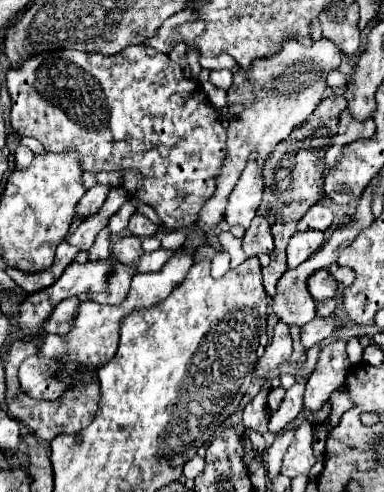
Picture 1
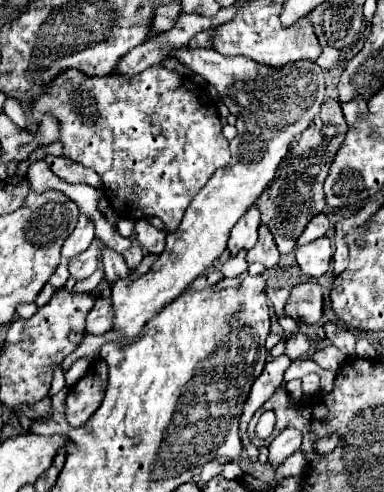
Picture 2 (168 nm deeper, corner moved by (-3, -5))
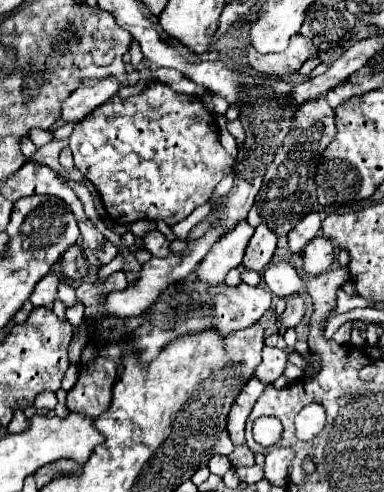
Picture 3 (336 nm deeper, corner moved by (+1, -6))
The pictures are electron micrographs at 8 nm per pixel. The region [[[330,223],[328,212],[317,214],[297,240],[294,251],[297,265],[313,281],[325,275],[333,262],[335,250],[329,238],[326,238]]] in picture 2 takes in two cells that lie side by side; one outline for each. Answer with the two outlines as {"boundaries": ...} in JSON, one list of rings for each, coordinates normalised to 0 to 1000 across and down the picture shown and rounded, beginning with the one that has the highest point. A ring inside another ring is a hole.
{"boundaries":[[[[854,431],[826,435],[792,461],[792,470],[776,482],[773,498],[807,496],[807,492],[849,480],[849,472],[859,465],[859,453]]],[[[849,480],[813,490],[807,496],[773,498],[766,512],[776,543],[789,557],[810,563],[815,571],[826,571],[859,549],[872,512],[867,504]]]]}

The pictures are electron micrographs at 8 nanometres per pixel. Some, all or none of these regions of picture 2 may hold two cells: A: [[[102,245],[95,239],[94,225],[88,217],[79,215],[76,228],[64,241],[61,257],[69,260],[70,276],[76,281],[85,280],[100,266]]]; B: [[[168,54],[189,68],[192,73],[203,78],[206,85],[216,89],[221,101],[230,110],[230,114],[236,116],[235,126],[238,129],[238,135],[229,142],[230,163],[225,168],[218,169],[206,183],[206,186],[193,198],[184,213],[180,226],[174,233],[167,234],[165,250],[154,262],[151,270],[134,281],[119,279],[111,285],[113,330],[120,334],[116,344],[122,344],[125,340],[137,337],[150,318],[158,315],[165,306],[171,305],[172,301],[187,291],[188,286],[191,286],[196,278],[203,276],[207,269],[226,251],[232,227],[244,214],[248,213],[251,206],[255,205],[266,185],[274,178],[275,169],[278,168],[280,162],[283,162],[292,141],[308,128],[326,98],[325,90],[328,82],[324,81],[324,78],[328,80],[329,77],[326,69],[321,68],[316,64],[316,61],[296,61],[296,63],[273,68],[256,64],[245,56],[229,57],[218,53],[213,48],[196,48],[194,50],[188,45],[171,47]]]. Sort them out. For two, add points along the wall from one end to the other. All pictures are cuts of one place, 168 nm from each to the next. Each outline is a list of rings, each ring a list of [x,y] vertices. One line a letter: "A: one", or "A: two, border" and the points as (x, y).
A: two, border (94, 238), (86, 249), (77, 253), (69, 260)
B: one

